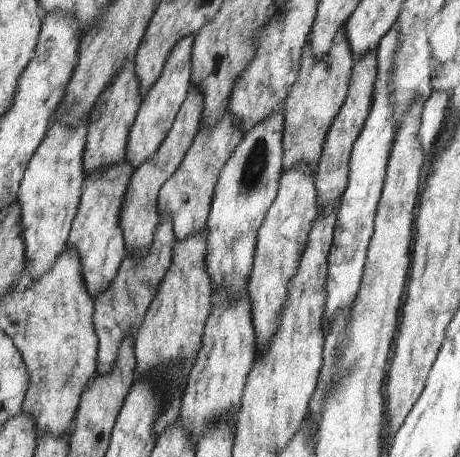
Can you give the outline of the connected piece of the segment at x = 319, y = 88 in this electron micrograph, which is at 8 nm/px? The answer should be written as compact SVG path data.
M343 28L335 33L329 51L321 59L313 57L309 43L305 42L303 45L297 77L287 90L284 101L281 135L282 171L289 169L295 163L305 163L315 173L327 130L347 95L349 74L354 60L345 41Z

